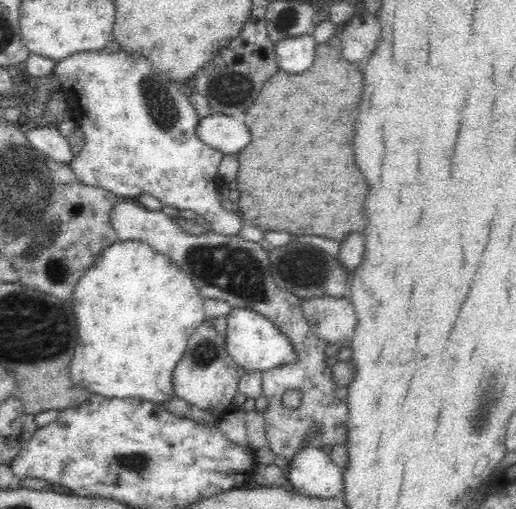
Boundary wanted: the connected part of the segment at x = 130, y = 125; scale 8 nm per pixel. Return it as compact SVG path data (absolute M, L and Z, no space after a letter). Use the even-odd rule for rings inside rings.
M121 47L118 51L92 51L89 49L89 51L73 53L73 55L61 59L61 61L56 61L53 72L51 72L50 75L56 79L59 91L67 96L70 116L78 122L79 128L85 136L83 149L79 155L69 163L81 183L107 190L118 195L120 198L135 197L140 193L150 193L159 199L163 206L170 205L177 207L177 209L181 210L184 214L196 217L198 221L202 222L206 231L228 236L238 236L239 233L241 233L241 229L243 229L245 223L248 223L247 219L245 219L239 211L227 212L221 206L219 196L216 194L218 191L217 185L215 185L215 178L218 177L217 166L223 155L221 152L216 151L216 149L205 145L197 138L195 127L197 127L200 117L196 114L195 108L188 100L187 94L181 92L180 84L169 81L167 75L163 75L161 71L157 71L155 65L143 57L143 55L140 55L140 53L126 51L125 49L121 49Z

